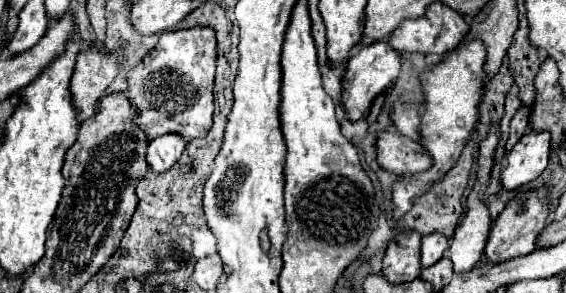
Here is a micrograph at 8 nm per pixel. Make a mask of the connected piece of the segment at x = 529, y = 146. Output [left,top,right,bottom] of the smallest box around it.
[500,126,550,190]

